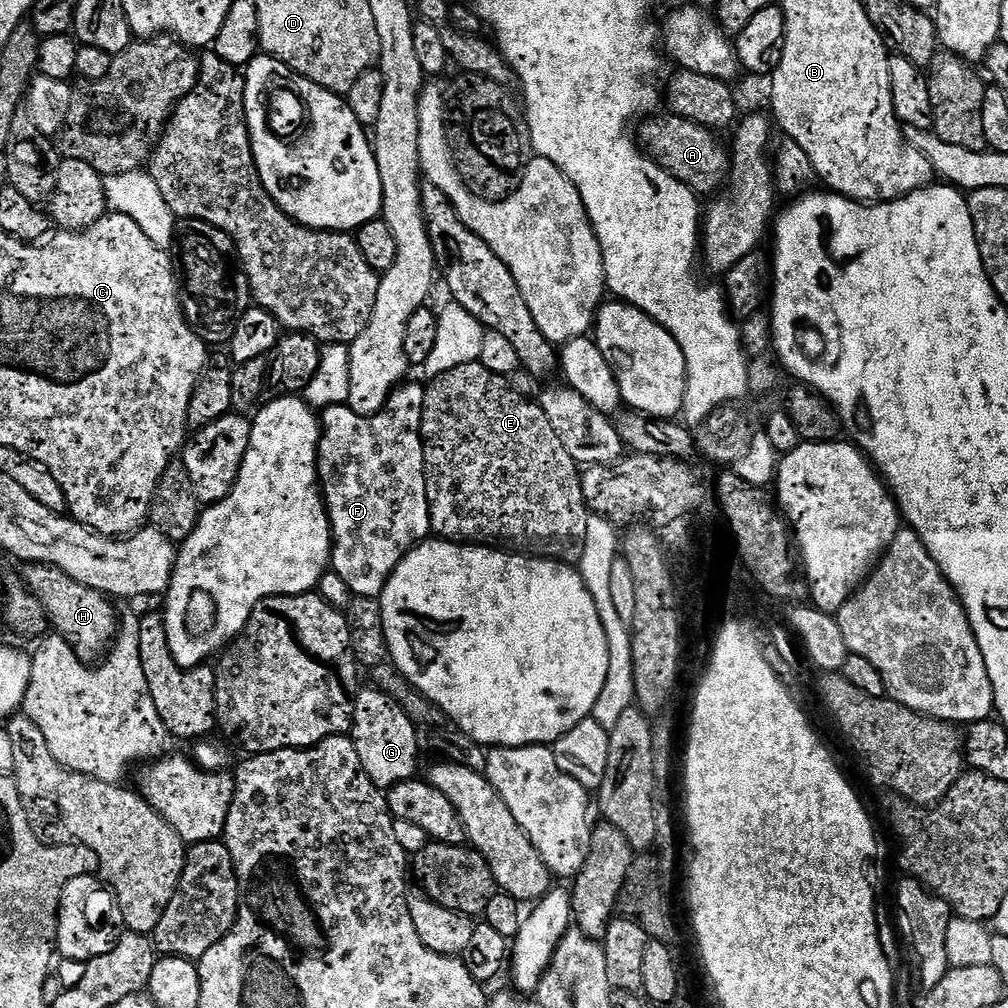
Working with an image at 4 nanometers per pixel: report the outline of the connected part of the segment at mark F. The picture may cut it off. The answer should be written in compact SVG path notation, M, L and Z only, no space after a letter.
M401 383L388 396L384 408L375 412L373 416L359 416L353 408L347 404L335 404L333 408L323 409L322 427L320 430L320 449L316 452L316 475L318 487L322 493L324 507L328 514L328 523L332 526L332 559L331 571L342 574L342 582L350 586L353 597L370 596L379 597L384 591L386 582L392 576L392 571L404 561L405 556L416 547L417 544L429 539L432 532L432 519L428 509L428 483L424 473L424 439L420 437L420 423L424 413L424 389L425 385Z

